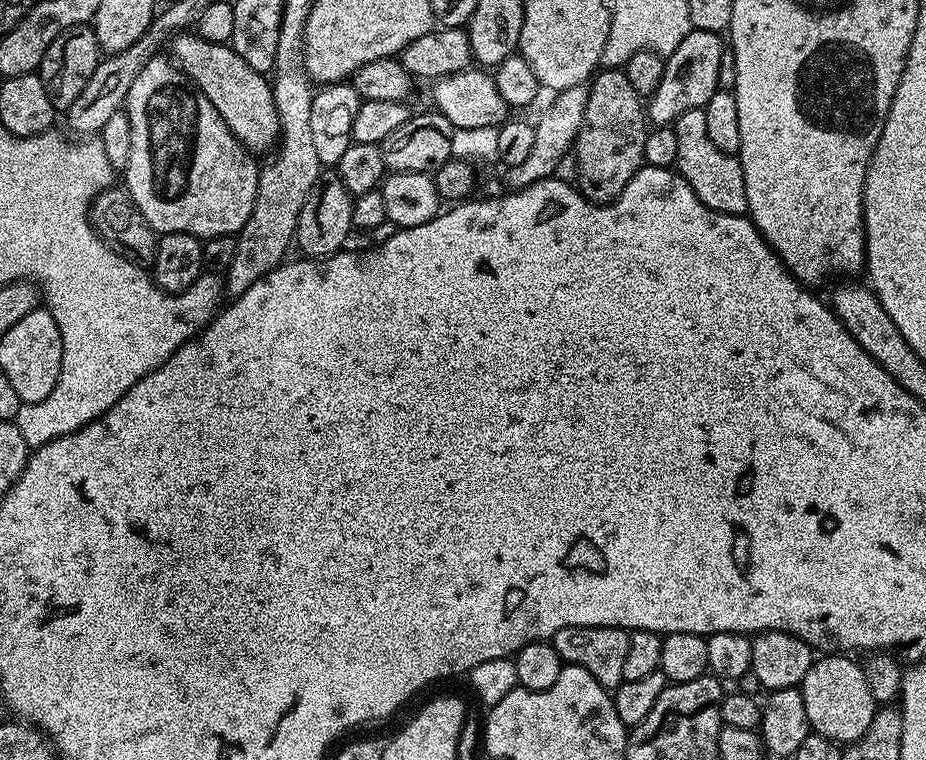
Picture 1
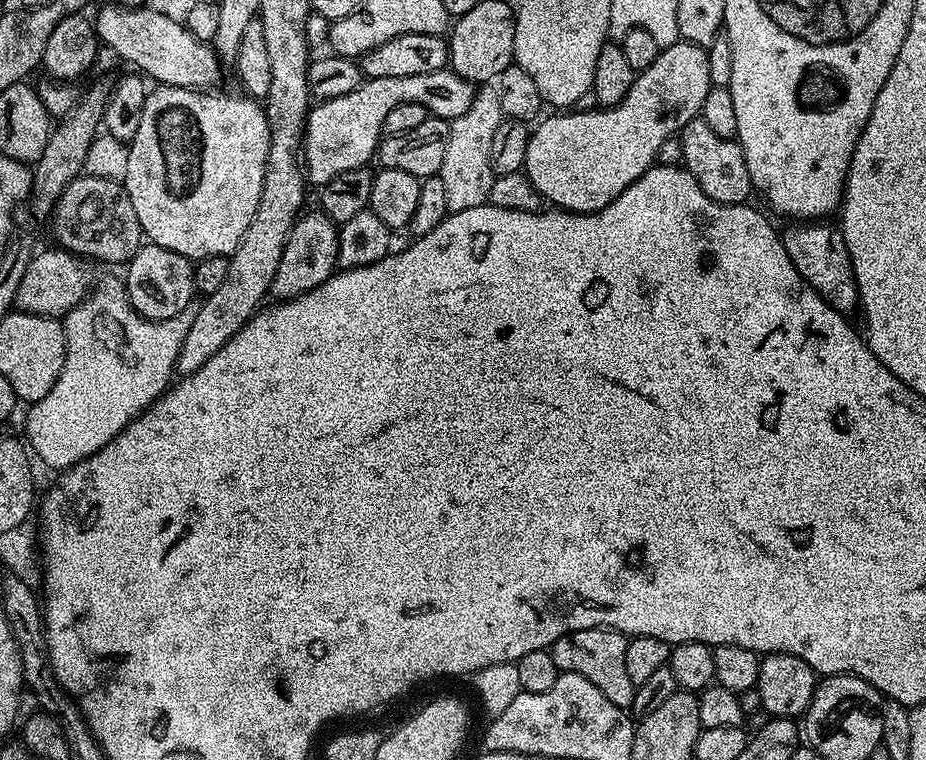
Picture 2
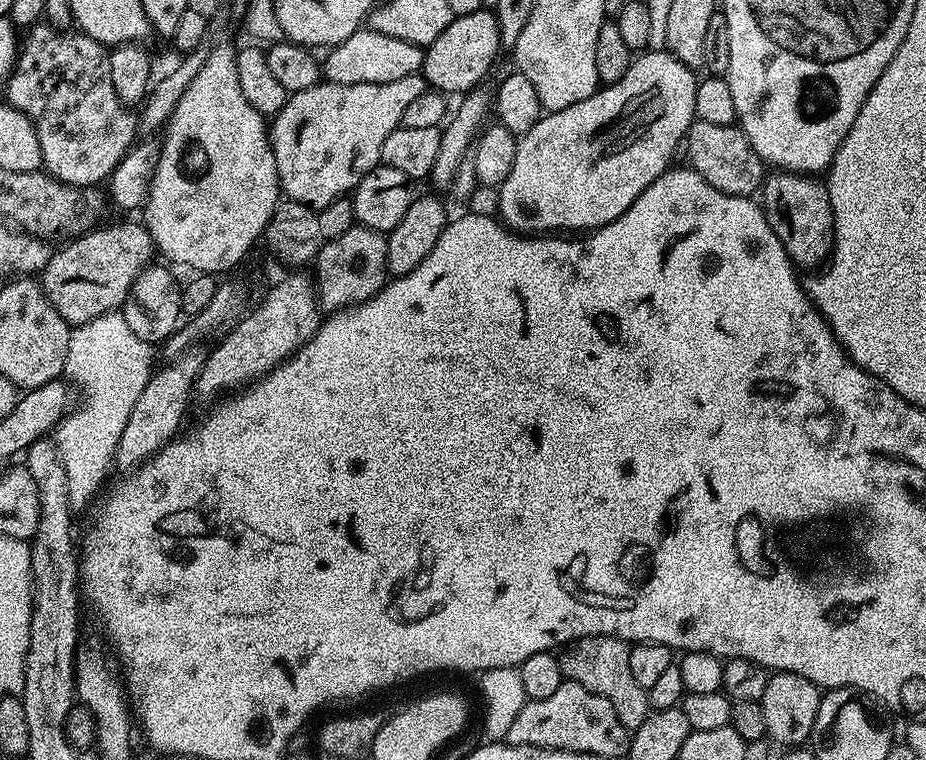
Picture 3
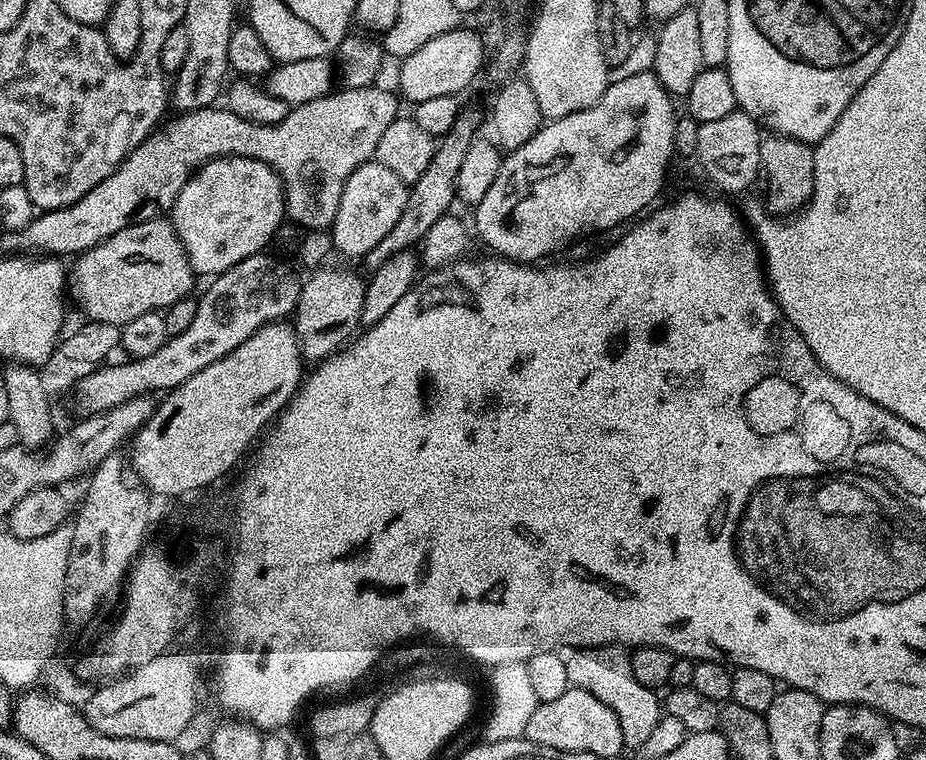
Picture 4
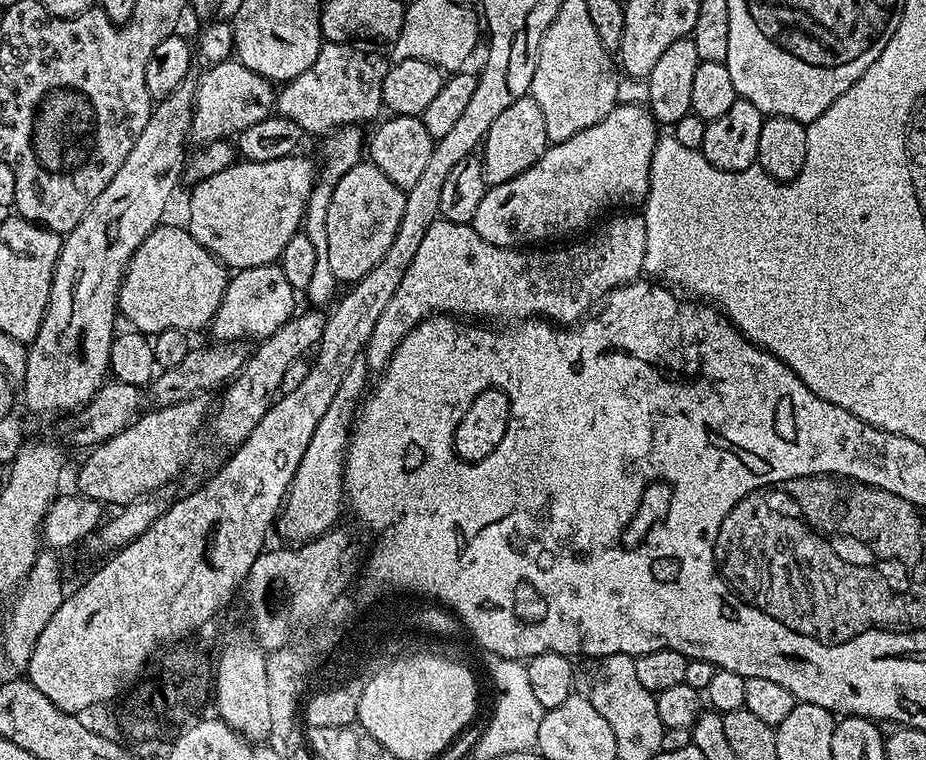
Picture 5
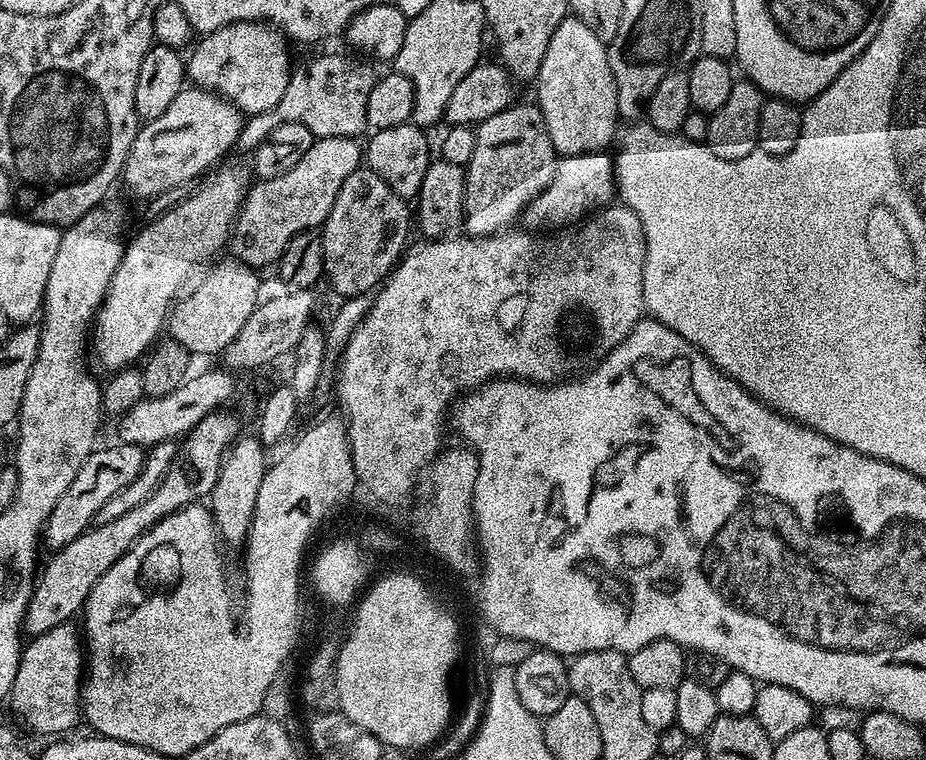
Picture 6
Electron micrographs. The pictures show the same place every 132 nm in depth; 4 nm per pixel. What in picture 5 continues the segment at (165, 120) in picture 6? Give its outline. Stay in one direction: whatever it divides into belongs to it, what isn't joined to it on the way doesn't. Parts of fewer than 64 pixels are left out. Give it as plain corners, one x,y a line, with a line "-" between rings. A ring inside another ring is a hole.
233,58
222,62
221,64
208,64
205,67
204,74
196,80
196,104
192,107
192,131
190,133
191,139
193,141
197,140
195,143
197,145
203,146
214,142
215,140
228,140
229,138
235,137
242,130
246,130
250,126
254,126
254,122
262,122
265,117
273,115
274,109
277,107
277,93
278,88
273,81
268,80
262,74
254,74
254,70
250,70
246,66
242,66
240,61

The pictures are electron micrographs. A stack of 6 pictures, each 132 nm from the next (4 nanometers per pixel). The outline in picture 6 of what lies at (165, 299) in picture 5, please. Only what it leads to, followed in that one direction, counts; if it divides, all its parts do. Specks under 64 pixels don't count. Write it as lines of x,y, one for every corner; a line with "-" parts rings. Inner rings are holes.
227,259
213,263
207,269
209,272
205,274
200,288
194,289
188,297
185,295
177,299
169,315
166,328
171,339
181,344
189,354
196,355
197,352
200,356
219,357
226,346
238,338
238,330
246,326
250,314
261,299
257,269
238,259

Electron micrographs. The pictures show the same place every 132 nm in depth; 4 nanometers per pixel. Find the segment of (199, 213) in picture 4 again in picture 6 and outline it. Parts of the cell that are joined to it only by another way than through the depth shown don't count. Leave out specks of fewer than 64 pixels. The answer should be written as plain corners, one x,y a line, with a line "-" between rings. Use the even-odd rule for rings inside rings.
353,137
313,139
310,150
306,150
306,154
302,154
301,160
295,166
290,166
286,174
269,180
257,179
249,187
230,237
231,255
257,270
263,270
267,264
275,265
286,250
290,238
294,238
299,232
311,232
323,225
324,219
330,214
330,206
334,206
334,198
338,198
338,190
342,190
342,182
346,182
346,178
350,178
350,174
354,174
354,170
361,167
361,164
362,144
359,139

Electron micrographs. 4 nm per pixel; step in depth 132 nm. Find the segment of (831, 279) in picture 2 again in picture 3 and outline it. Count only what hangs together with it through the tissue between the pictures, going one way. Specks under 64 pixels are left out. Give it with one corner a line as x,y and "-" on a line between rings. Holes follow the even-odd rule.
772,170
764,177
762,185
762,207
766,214
766,222
774,234
778,234
778,242
786,250
786,254
792,259
797,269
816,268
832,255
832,243
834,242
834,214
828,197
828,185
823,179
812,174
801,174
799,172
786,172
783,170

